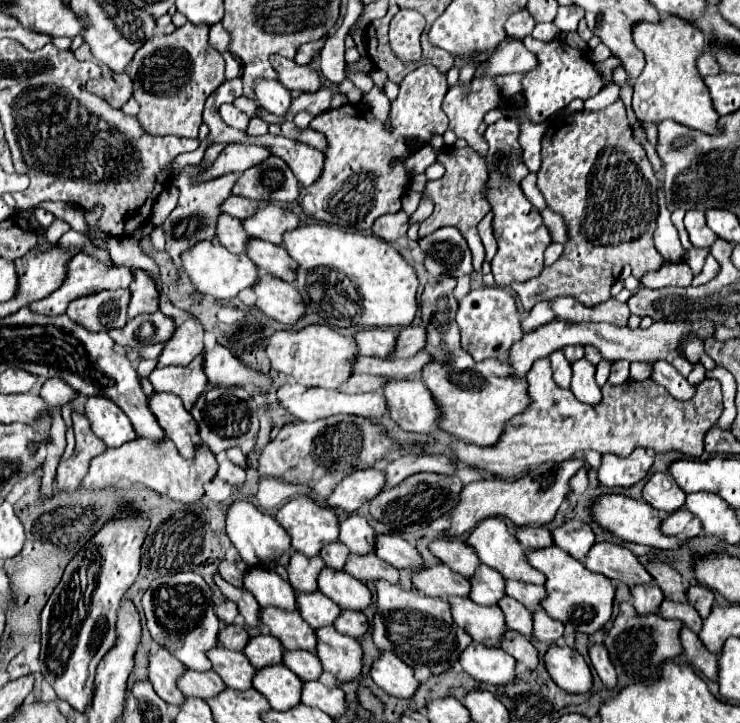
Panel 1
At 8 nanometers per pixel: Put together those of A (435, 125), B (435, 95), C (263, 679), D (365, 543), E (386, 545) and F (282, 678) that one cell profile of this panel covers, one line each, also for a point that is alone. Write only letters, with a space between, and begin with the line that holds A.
A B
C F
D
E

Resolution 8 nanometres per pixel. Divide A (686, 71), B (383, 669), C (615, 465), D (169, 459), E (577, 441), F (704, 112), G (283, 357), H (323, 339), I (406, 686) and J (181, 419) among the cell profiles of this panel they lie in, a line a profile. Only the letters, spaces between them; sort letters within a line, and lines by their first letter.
A F
B I
C
D
E
G H
J

